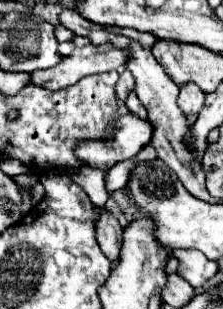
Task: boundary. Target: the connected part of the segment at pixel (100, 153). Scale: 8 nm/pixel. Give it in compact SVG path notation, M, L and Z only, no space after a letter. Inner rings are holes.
M127 113L117 119L115 135L111 139L83 141L77 145L77 159L91 169L107 171L121 161L133 159L145 145L151 143L151 137L153 123Z

